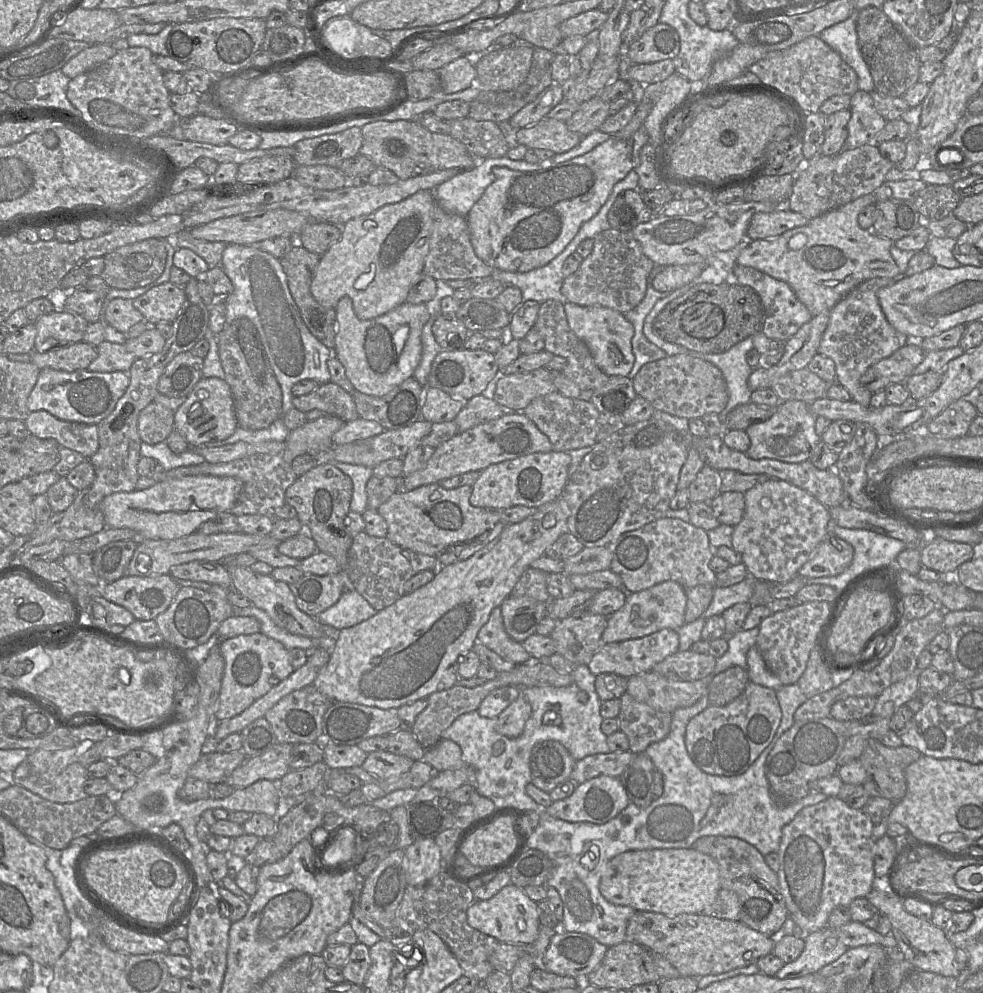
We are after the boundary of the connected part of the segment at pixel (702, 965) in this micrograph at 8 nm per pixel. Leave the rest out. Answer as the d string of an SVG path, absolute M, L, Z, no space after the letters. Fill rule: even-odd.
M636 911L629 919L626 940L637 943L668 960L682 976L701 977L729 972L773 953L774 938L758 932L741 921L700 914L669 917L661 913Z

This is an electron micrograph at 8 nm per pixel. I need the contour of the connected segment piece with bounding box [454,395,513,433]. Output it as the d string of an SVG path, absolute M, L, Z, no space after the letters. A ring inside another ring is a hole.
M478 395L466 402L454 421L460 433L512 413L512 410L498 404L494 399Z

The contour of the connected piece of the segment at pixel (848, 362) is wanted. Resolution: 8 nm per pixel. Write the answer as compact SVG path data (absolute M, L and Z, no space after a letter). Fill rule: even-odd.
M872 278L848 292L830 312L818 353L831 358L836 367L836 382L850 394L851 399L865 407L870 406L872 393L862 386L860 378L866 370L881 359L892 355L911 338L897 331L887 320L878 299L878 291L892 285L896 279Z

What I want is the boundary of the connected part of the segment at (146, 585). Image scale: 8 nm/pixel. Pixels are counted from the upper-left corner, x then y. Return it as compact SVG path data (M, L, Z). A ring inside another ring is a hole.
M170 574L156 576L124 575L104 584L99 579L98 590L106 600L130 611L137 620L152 620L163 613L180 590L179 582Z

